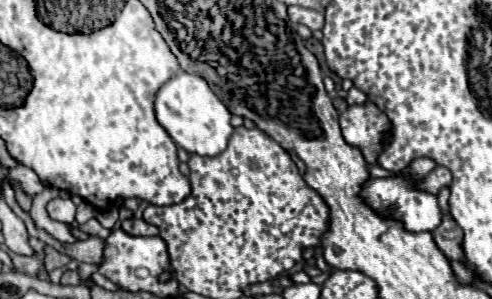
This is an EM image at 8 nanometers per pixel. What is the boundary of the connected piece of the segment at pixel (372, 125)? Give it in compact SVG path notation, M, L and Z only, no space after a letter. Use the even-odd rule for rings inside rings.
M369 100L365 104L349 106L339 114L339 126L345 142L359 148L367 164L377 164L379 154L389 146L393 136L387 114Z

